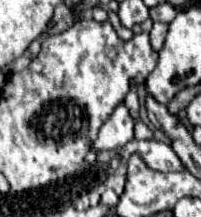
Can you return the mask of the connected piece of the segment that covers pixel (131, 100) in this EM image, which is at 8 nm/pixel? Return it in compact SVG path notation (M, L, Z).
M132 84L132 92L126 96L124 104L126 104L132 120L138 120L138 106L140 106L140 104L138 104L138 96L136 96L136 84Z

